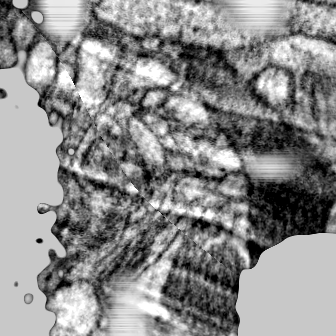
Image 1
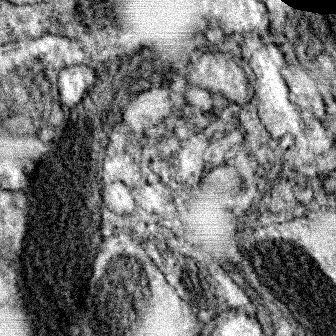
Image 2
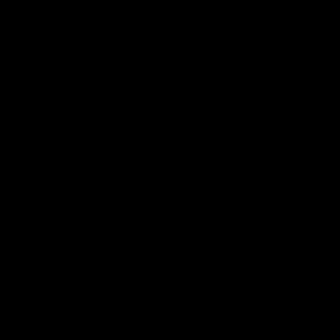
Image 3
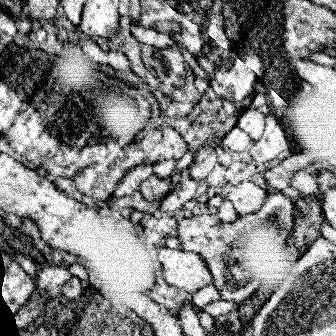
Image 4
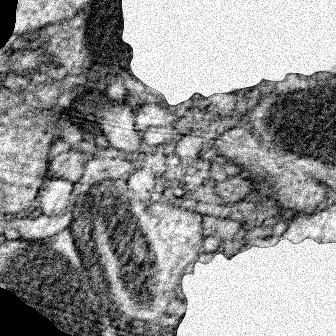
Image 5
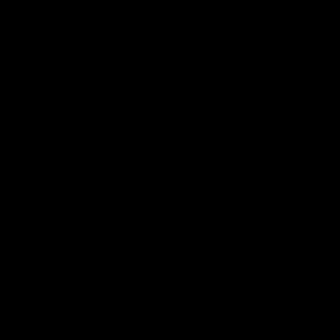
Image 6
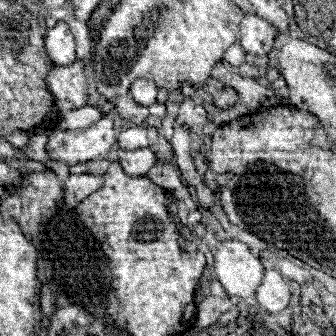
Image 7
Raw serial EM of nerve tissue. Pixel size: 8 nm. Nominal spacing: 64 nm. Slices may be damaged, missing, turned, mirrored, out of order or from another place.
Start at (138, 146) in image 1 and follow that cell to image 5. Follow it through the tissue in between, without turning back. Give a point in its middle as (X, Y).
(188, 149)

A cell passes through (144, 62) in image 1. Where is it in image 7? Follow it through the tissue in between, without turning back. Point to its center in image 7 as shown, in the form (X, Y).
(257, 35)

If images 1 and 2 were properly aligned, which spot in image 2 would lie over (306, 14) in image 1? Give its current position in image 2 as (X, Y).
(42, 15)

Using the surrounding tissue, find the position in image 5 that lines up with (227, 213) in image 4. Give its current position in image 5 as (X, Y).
(155, 206)

